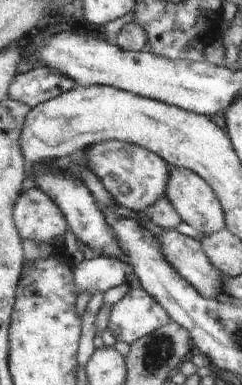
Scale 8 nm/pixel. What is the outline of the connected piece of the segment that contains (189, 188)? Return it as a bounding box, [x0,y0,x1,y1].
[164,165,226,235]

